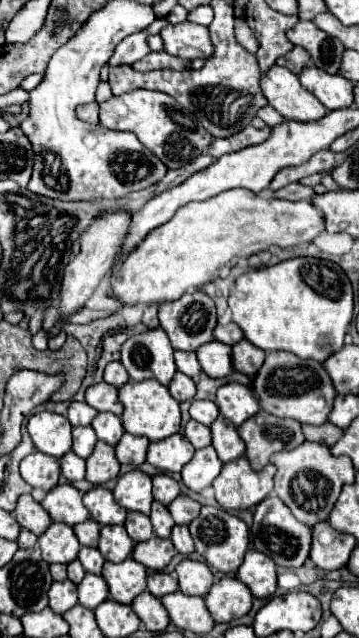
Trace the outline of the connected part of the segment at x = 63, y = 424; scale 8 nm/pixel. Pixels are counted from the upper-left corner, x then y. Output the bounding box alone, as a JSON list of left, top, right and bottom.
[28,411,72,459]

